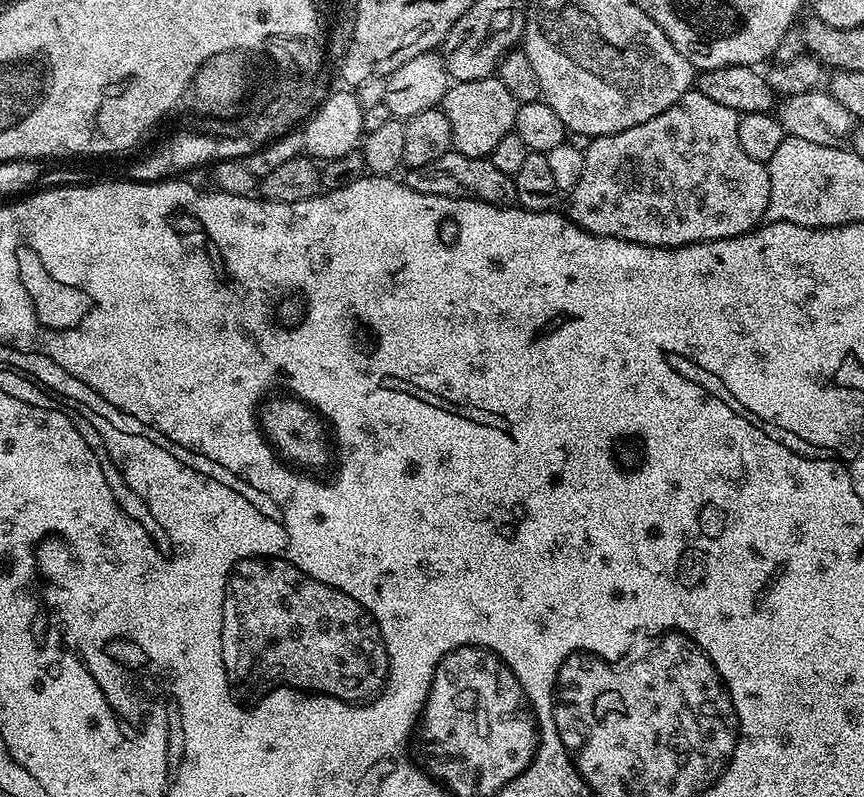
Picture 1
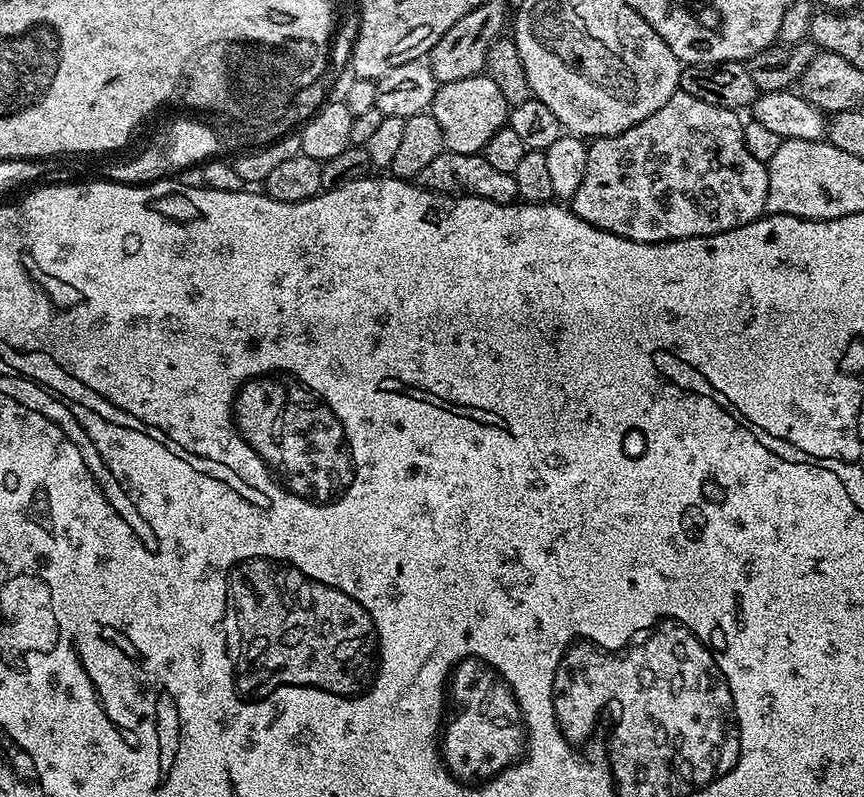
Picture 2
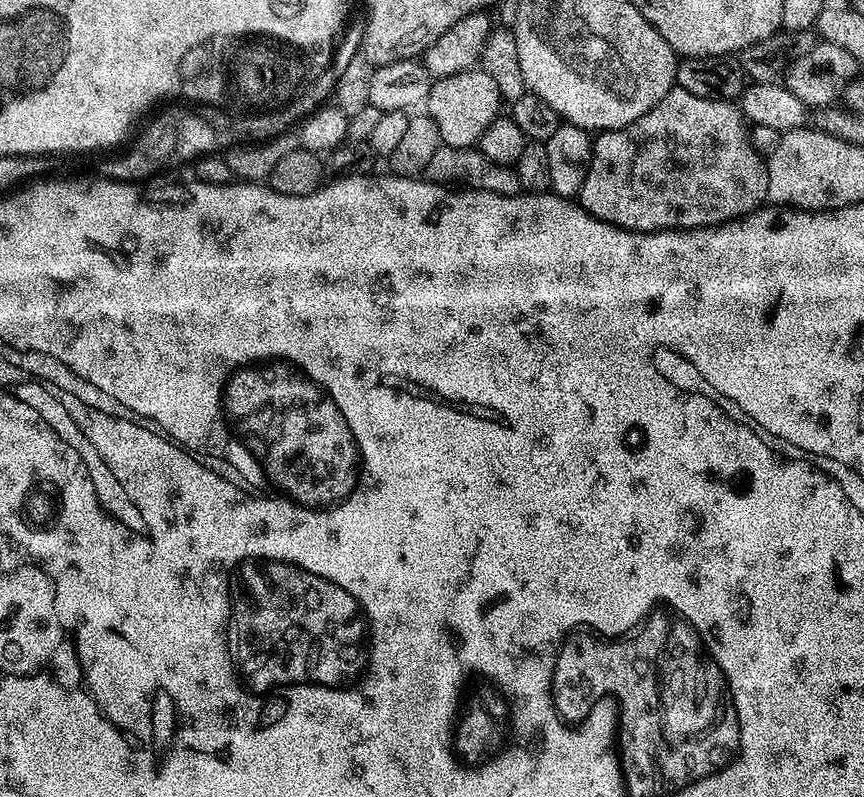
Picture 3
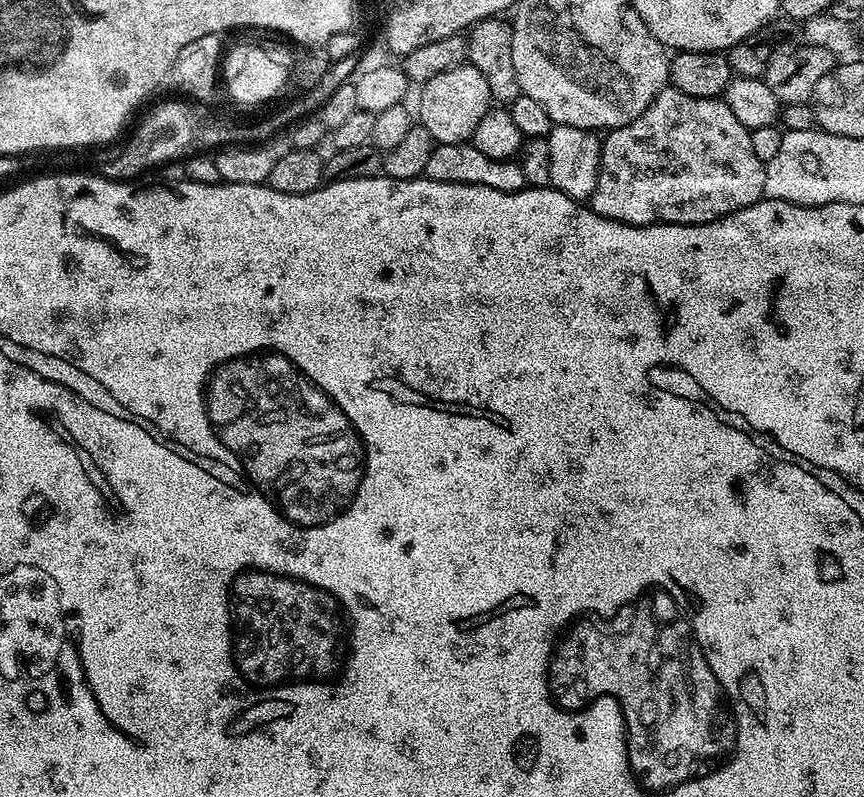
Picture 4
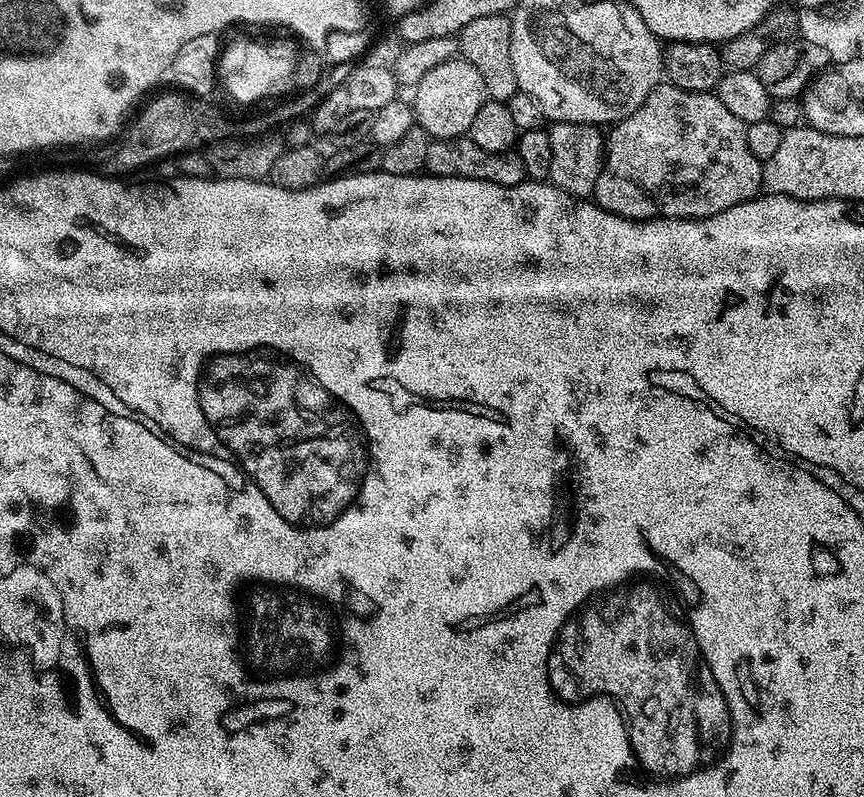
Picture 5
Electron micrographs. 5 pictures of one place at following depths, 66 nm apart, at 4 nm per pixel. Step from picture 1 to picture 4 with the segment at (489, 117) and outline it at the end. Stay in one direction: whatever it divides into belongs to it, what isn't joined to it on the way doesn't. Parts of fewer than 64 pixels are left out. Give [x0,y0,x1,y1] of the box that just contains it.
[418,62,494,144]

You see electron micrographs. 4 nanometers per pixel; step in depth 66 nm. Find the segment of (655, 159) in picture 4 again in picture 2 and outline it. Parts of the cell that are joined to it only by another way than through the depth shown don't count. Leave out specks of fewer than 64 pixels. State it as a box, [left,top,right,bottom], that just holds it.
[570,91,768,244]

